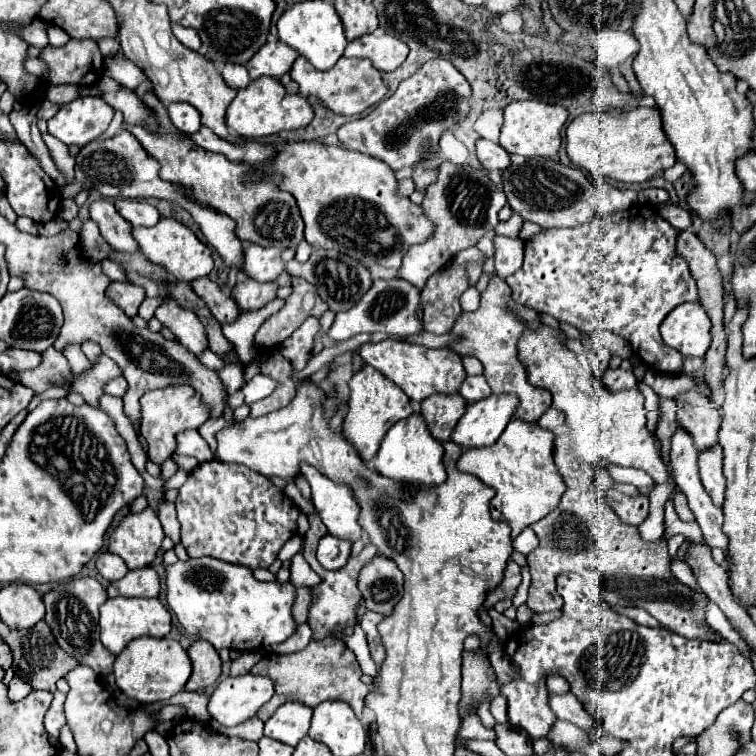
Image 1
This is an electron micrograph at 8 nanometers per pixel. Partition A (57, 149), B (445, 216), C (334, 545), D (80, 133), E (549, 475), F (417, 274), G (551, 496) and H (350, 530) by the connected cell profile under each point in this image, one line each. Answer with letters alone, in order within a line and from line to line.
A
B F
C
D
E G
H

